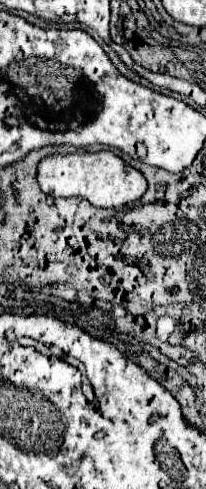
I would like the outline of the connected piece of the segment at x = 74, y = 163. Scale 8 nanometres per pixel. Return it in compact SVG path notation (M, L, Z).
M75 152L67 156L49 156L39 162L37 180L41 190L53 198L79 196L97 208L123 208L141 200L143 192L147 190L145 176L133 166L125 164L113 152Z

